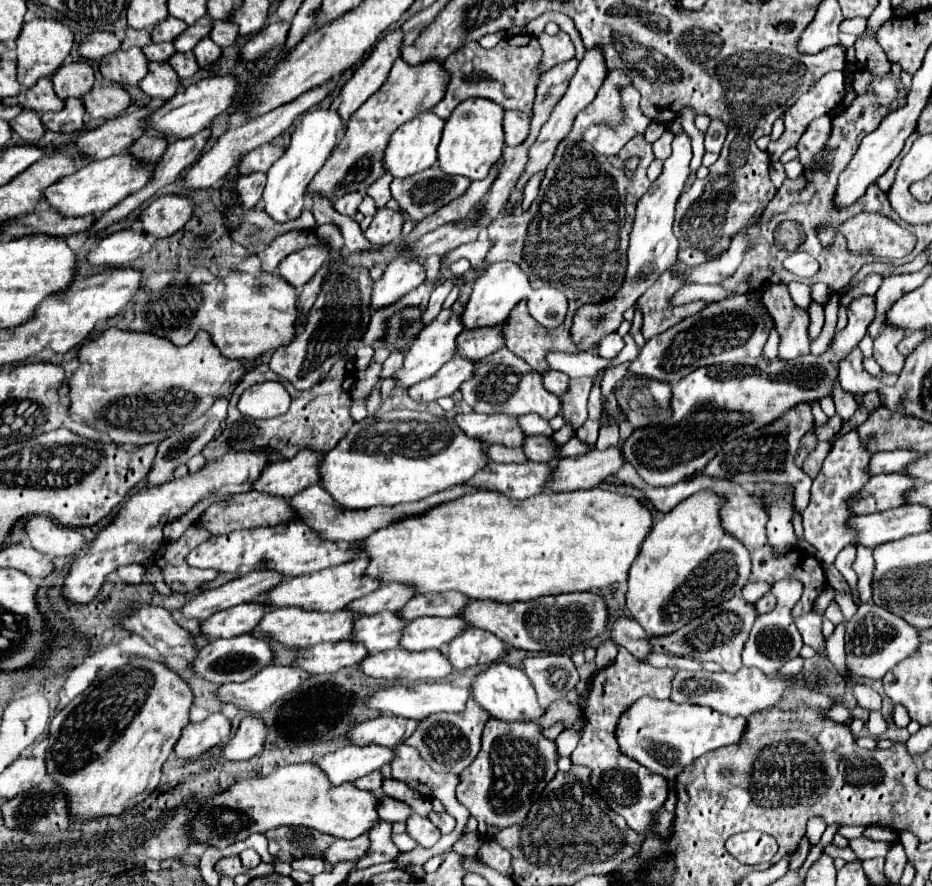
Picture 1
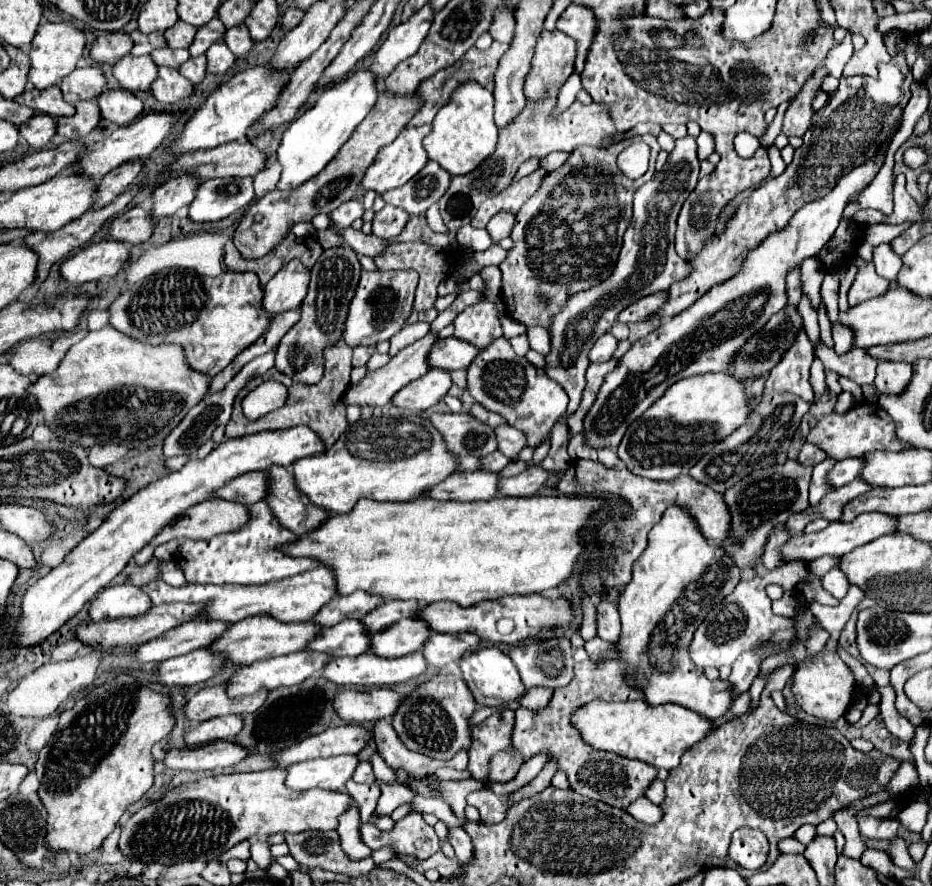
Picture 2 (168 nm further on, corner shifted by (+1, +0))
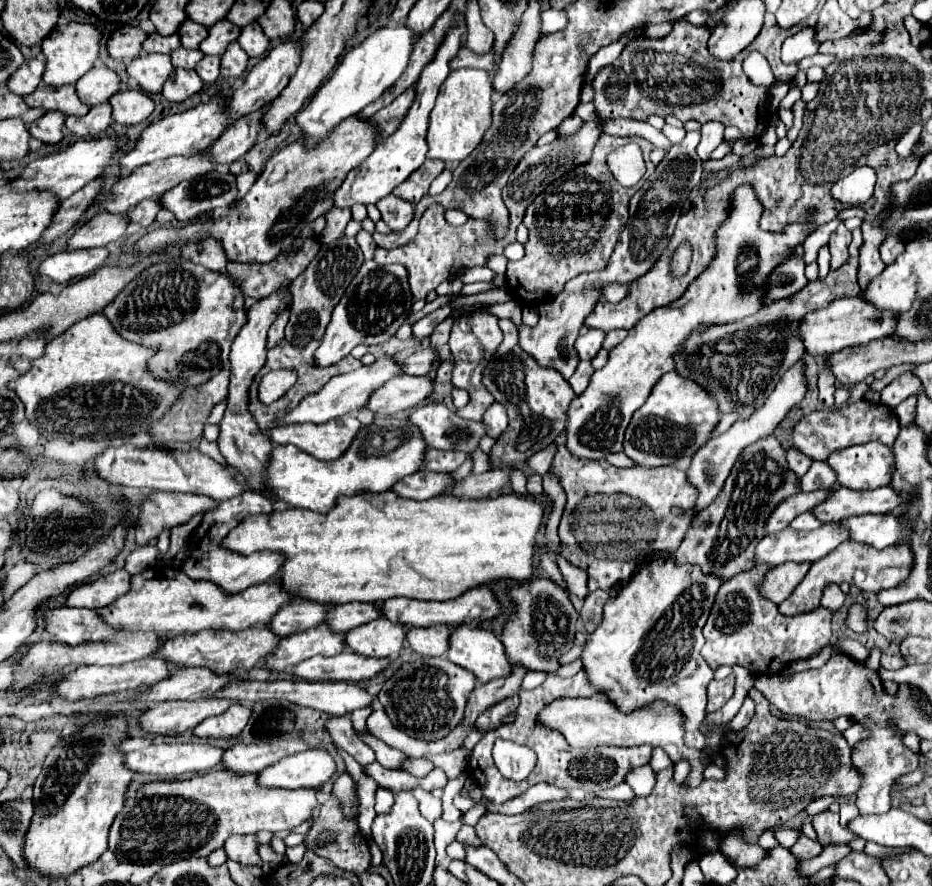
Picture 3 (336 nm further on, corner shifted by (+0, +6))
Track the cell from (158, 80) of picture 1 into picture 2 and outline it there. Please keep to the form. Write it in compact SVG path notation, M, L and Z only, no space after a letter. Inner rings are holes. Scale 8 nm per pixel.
M158 68L158 78L152 82L152 96L162 104L174 104L194 90L176 68Z

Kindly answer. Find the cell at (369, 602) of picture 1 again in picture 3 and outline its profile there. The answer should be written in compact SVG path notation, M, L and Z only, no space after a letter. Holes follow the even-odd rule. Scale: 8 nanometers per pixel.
M295 600L281 606L281 610L273 616L267 628L273 630L277 636L289 636L319 626L319 622L325 620L325 614L327 614L327 606L323 604L309 600Z

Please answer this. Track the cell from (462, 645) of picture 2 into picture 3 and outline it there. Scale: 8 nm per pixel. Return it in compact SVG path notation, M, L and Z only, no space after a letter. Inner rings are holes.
M429 626L429 628L409 628L407 642L413 652L421 656L443 656L449 650L449 628Z

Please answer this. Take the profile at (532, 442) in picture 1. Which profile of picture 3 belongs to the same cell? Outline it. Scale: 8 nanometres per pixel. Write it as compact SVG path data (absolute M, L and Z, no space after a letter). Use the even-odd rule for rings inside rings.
M493 402L493 406L489 406L489 410L485 410L483 424L485 424L487 436L499 438L507 430L507 424L509 424L507 414L505 414L505 408L499 402Z

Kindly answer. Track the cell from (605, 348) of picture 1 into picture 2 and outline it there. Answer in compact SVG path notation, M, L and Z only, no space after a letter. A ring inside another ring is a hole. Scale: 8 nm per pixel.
M608 332L604 336L600 336L594 344L594 348L590 350L590 362L604 362L604 360L610 360L614 356L618 348L618 340Z

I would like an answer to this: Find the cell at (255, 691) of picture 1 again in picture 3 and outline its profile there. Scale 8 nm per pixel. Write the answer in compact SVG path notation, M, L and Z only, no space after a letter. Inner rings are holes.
M197 700L197 702L163 702L139 718L139 728L147 734L179 736L209 716L225 712L231 700Z

